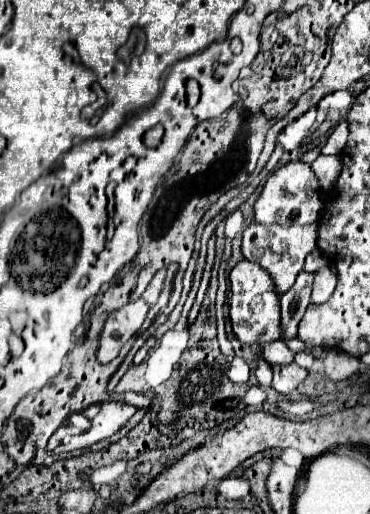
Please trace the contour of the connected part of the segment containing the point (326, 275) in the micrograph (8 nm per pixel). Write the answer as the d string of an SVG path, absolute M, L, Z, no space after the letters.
M326 265L314 273L314 287L312 287L312 303L328 301L336 287L336 273L332 265Z

